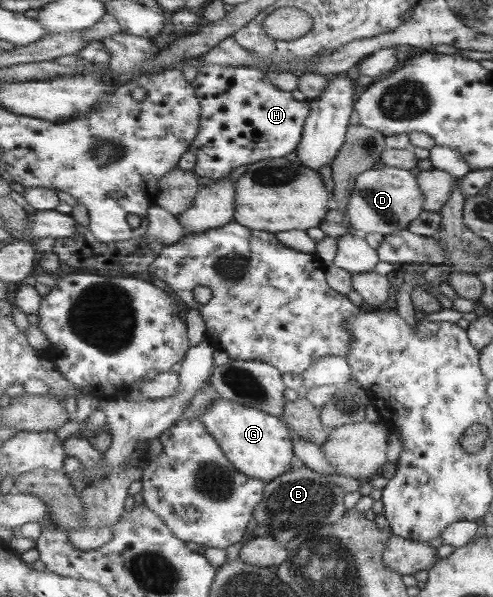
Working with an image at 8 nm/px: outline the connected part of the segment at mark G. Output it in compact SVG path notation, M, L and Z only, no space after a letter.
M219 398L208 406L201 414L200 421L205 424L209 434L213 435L220 446L224 449L225 455L237 466L246 476L264 479L267 483L276 477L283 476L292 470L292 465L297 458L294 453L294 439L288 425L279 417L245 405L237 404L237 401Z

